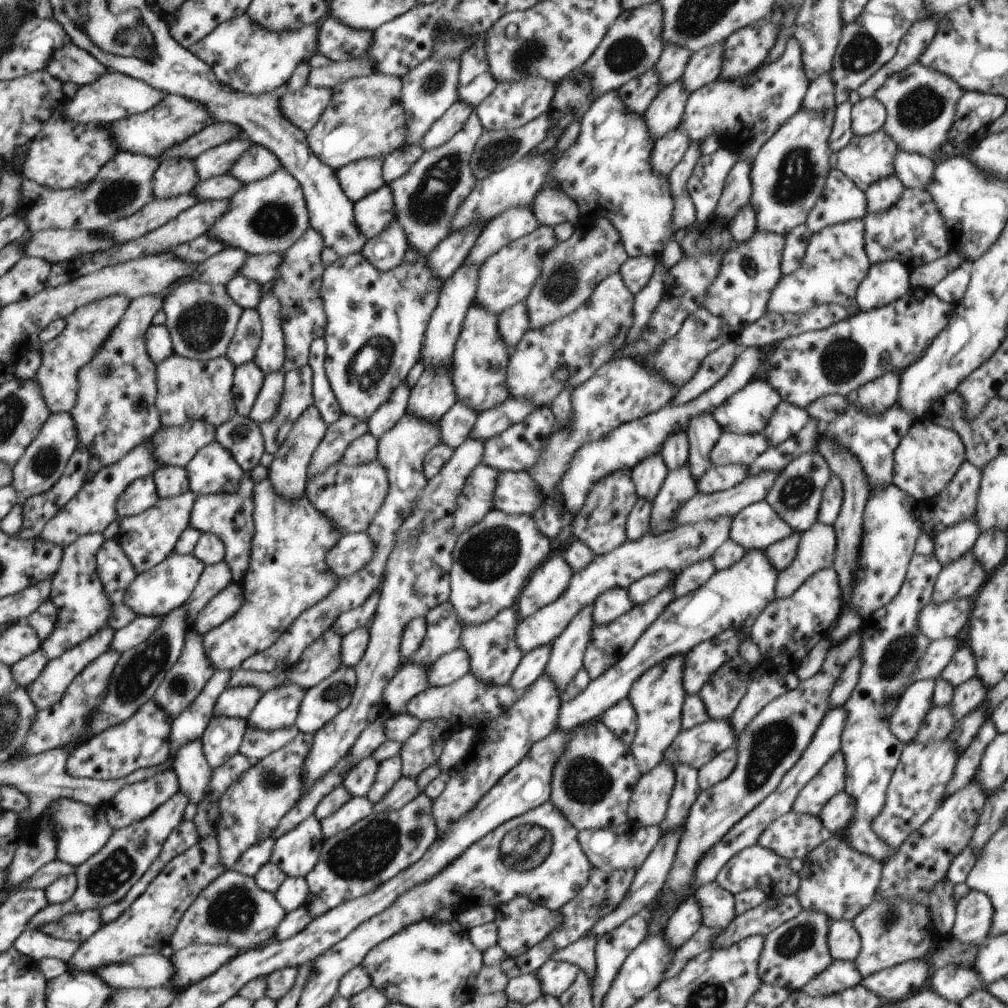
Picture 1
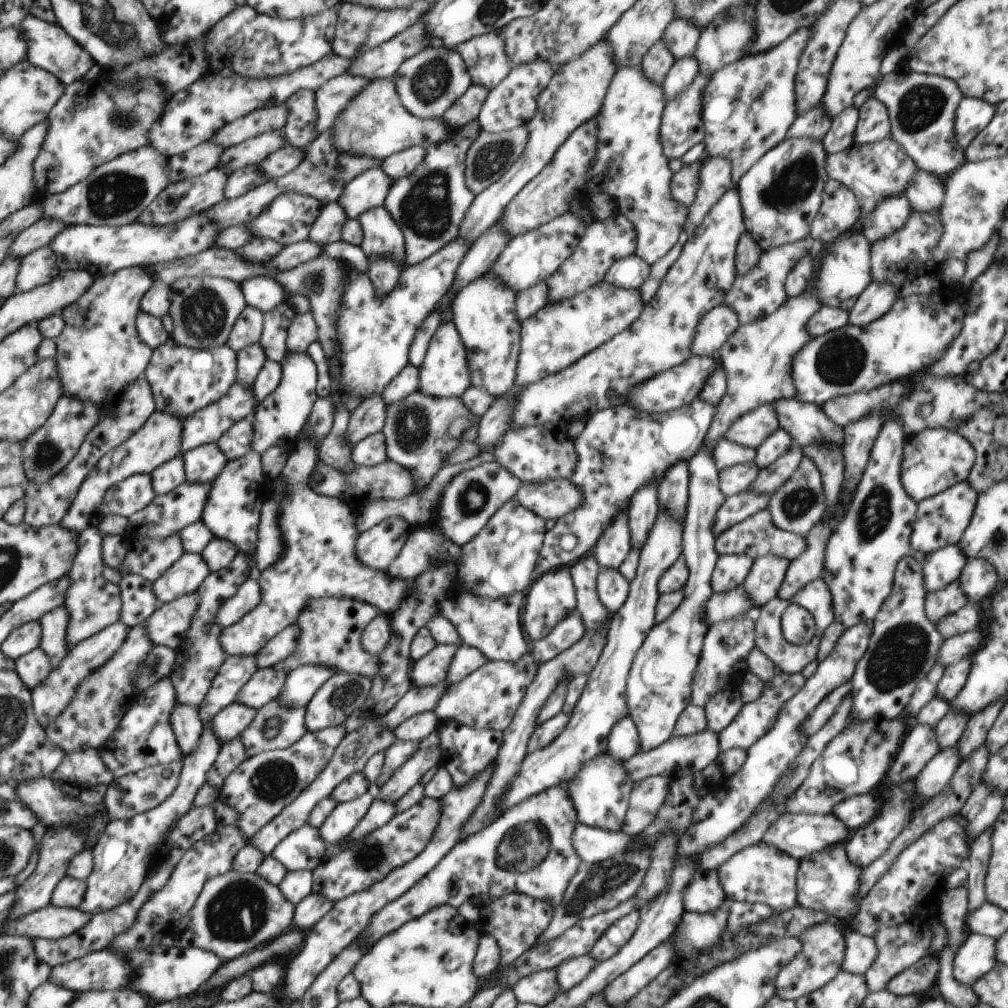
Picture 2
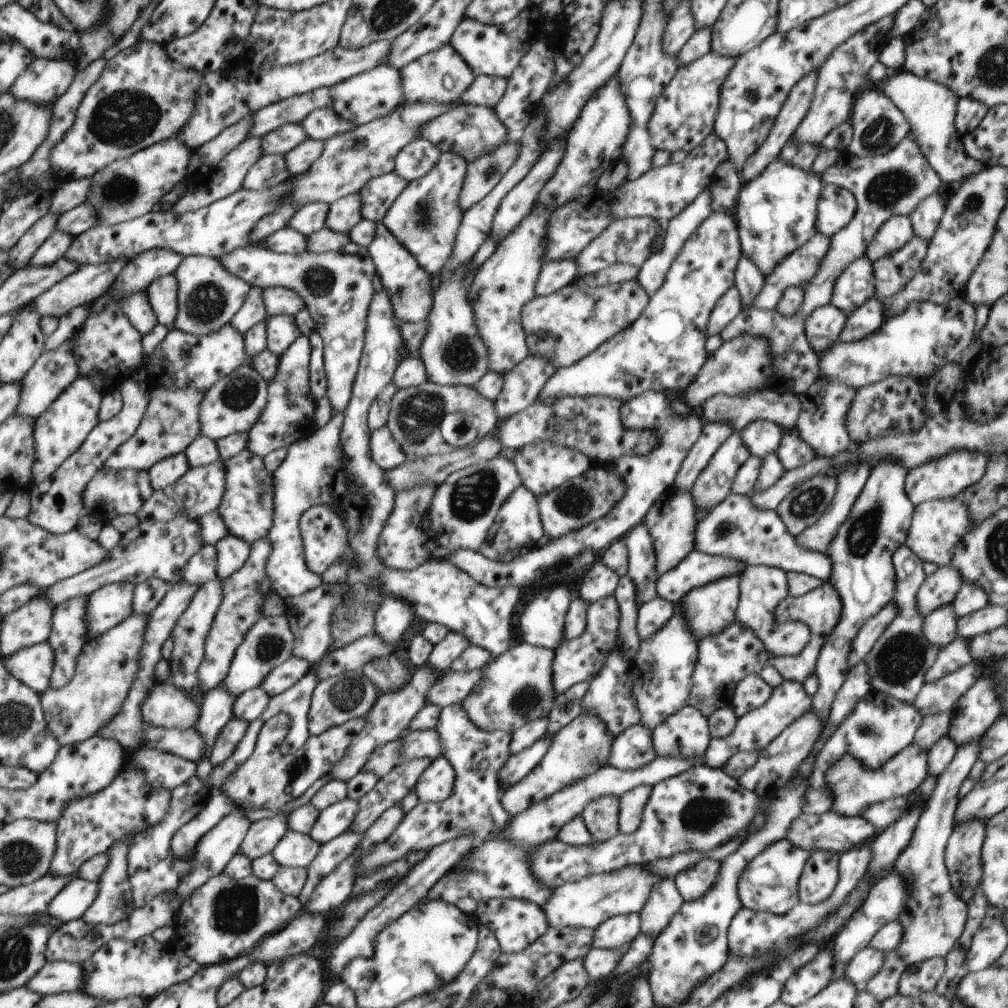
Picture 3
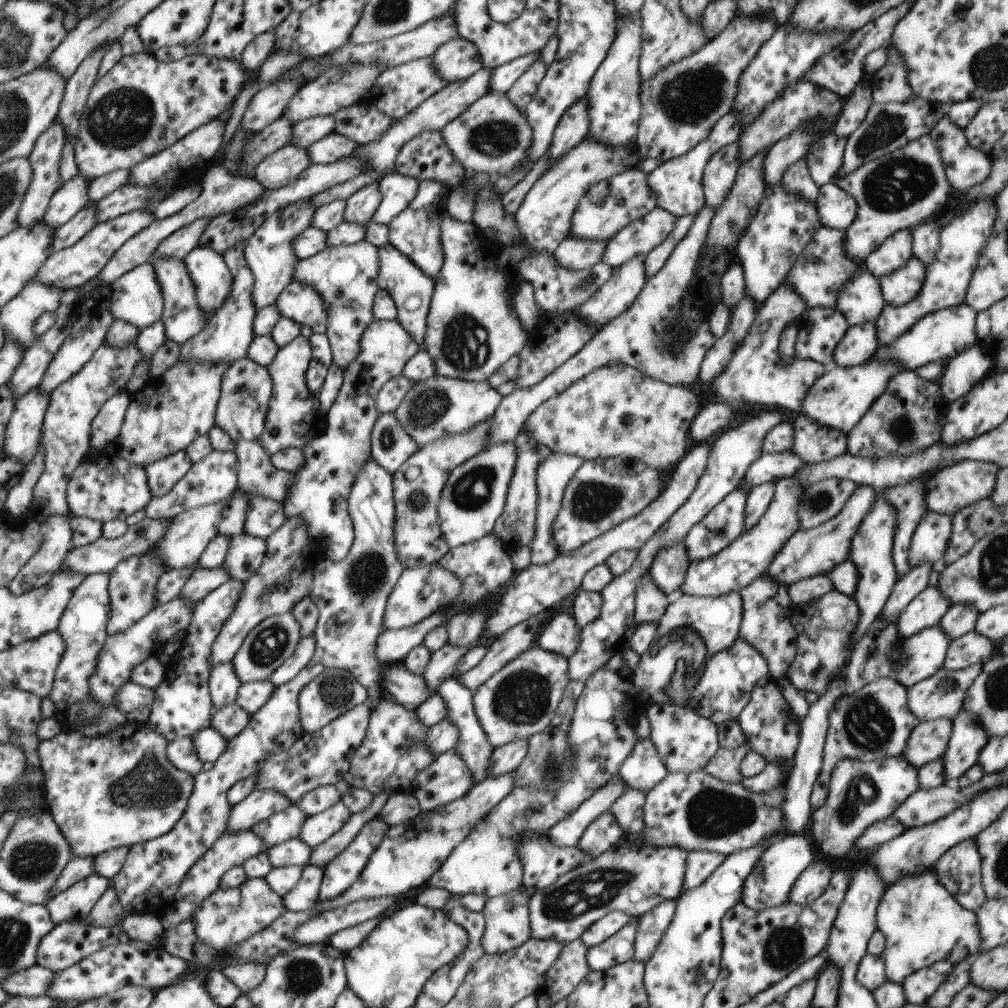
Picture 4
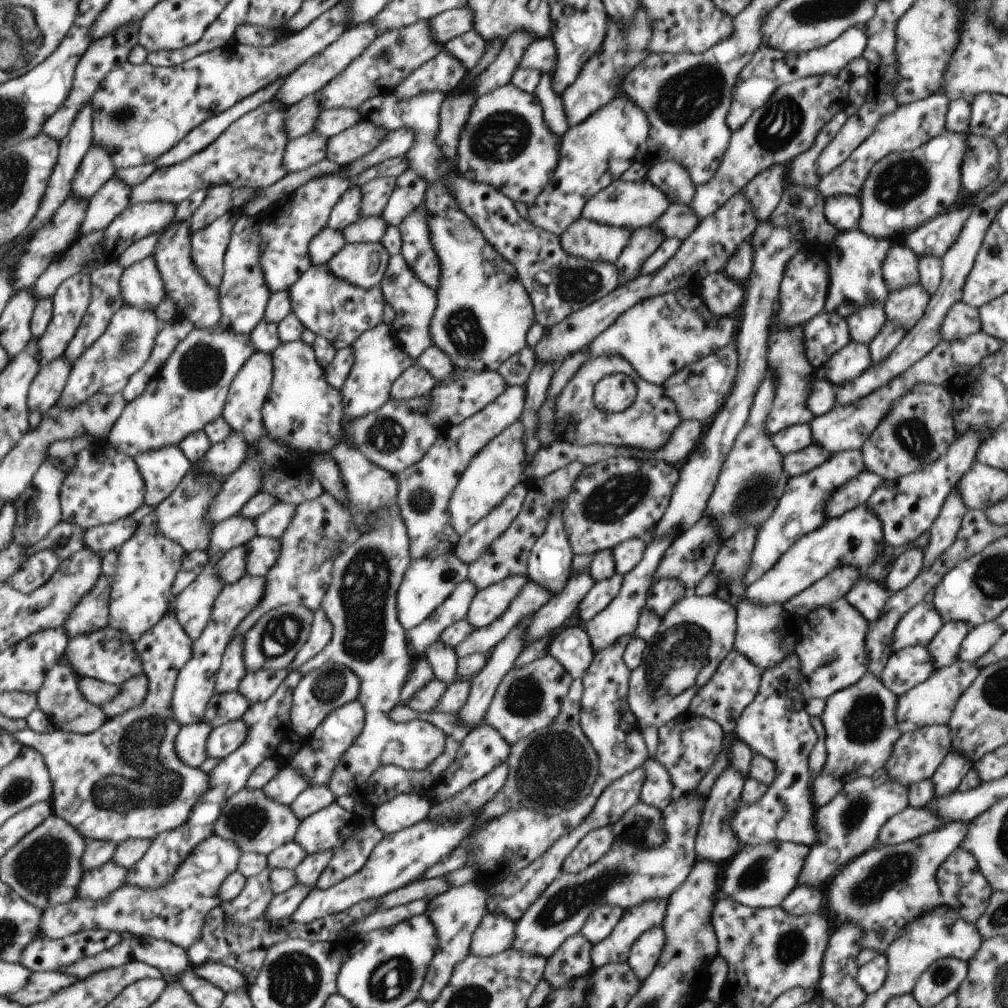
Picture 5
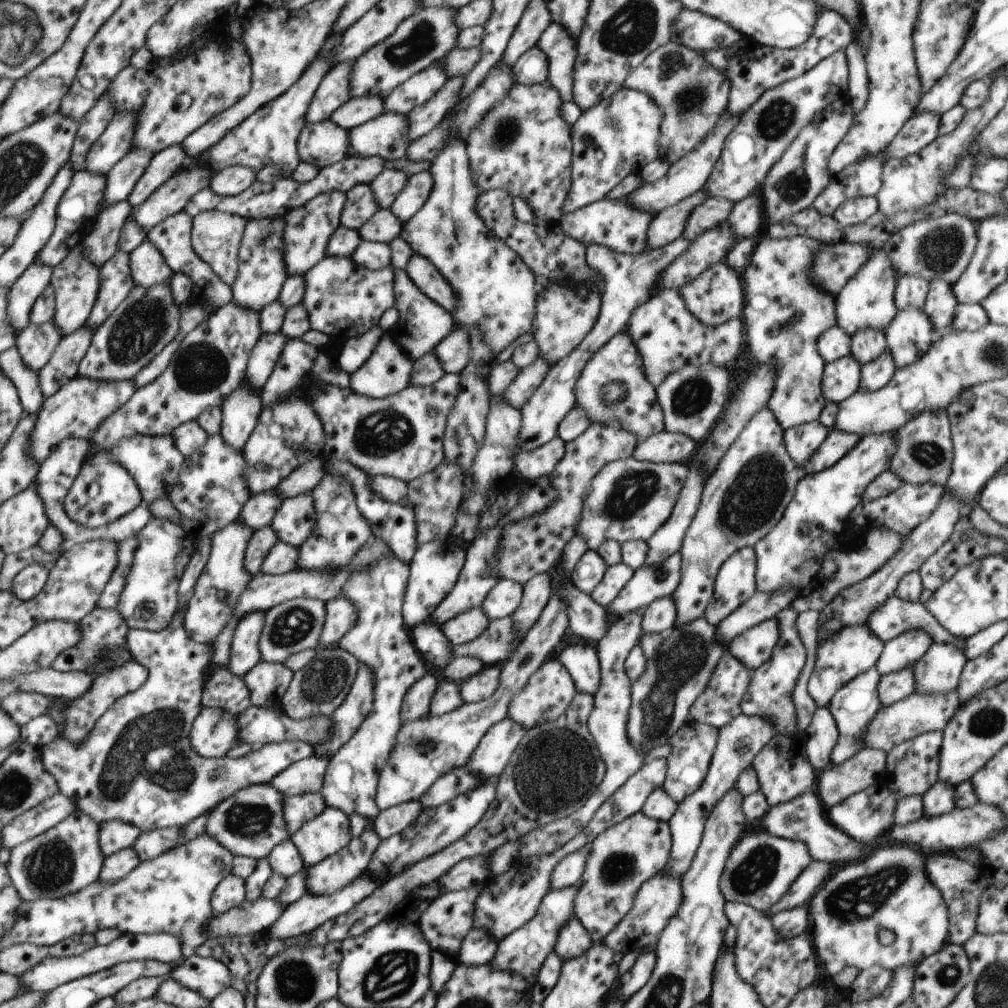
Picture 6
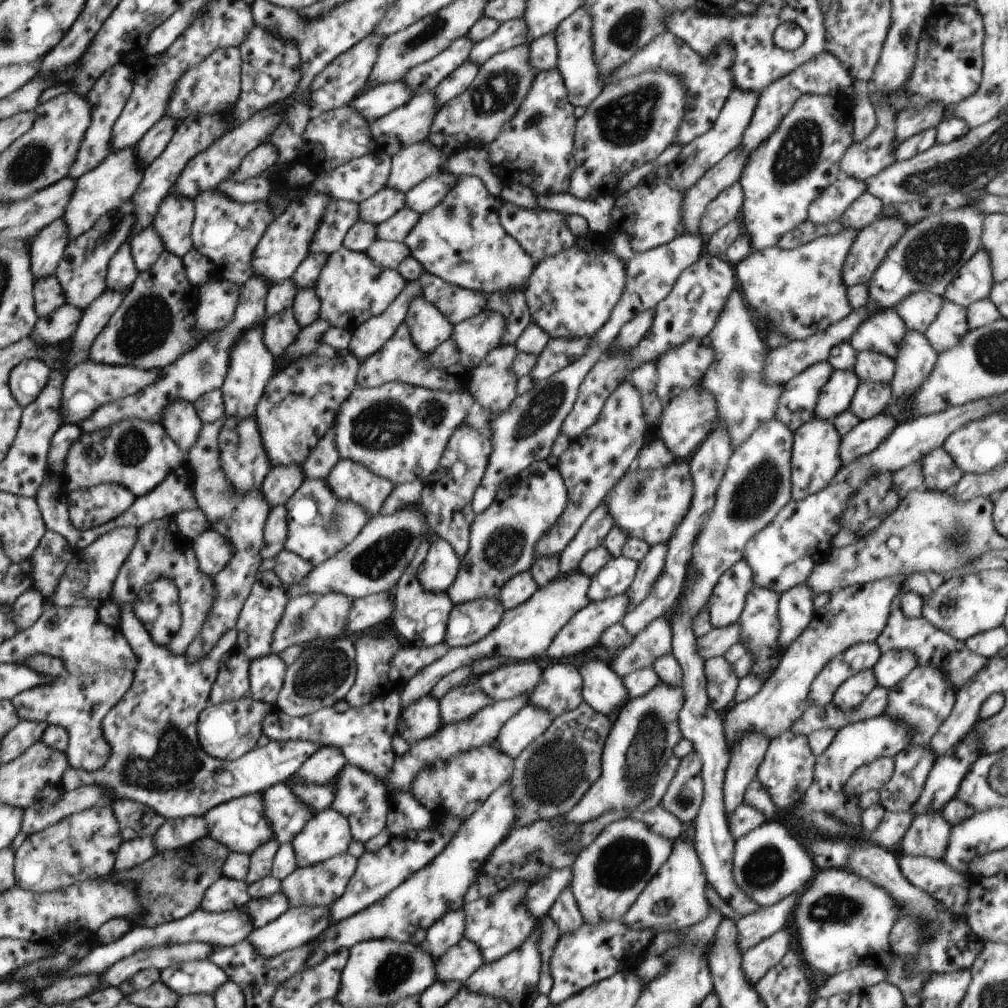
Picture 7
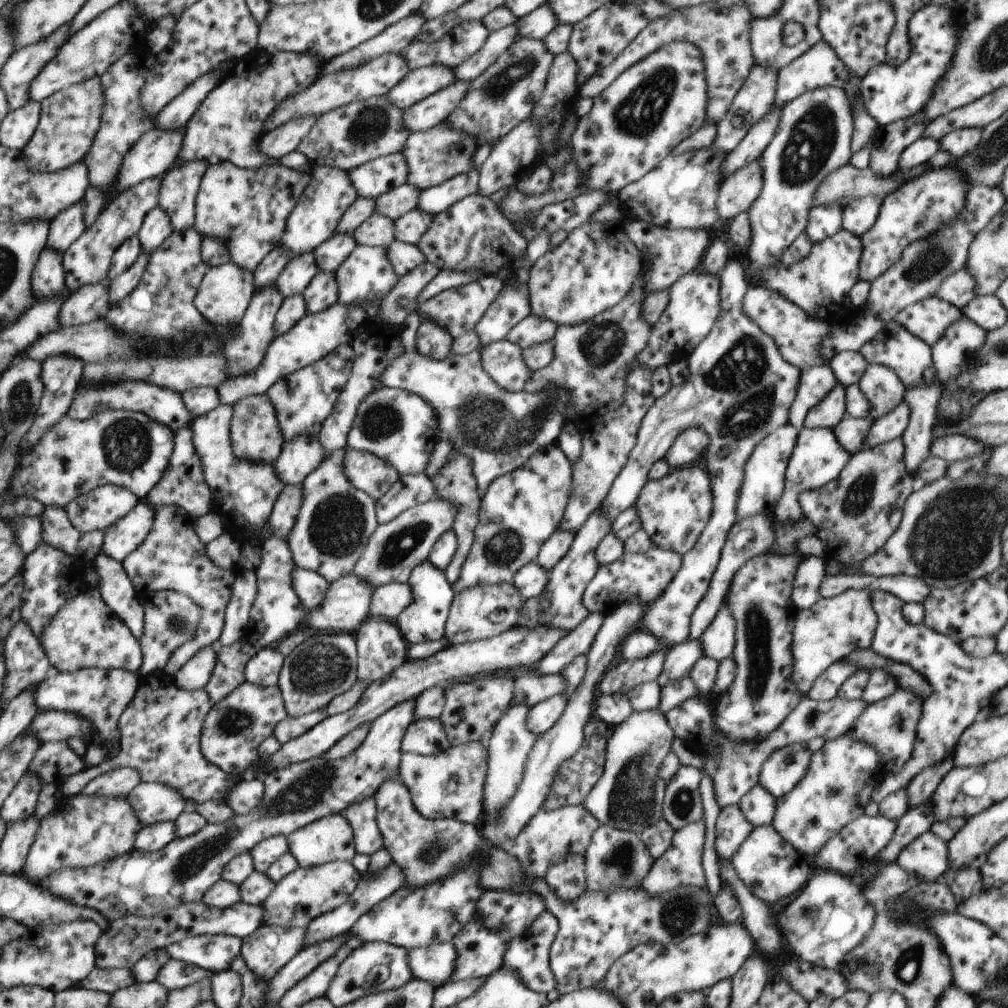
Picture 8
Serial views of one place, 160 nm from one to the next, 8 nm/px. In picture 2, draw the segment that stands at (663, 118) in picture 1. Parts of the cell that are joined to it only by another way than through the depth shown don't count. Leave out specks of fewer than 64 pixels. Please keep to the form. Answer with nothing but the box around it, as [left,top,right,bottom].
[662,55,699,102]

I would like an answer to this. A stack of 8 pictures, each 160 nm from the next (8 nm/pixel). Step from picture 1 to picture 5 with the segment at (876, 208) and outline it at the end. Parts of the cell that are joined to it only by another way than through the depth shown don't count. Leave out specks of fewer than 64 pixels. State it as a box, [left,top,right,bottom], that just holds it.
[882,244,919,291]

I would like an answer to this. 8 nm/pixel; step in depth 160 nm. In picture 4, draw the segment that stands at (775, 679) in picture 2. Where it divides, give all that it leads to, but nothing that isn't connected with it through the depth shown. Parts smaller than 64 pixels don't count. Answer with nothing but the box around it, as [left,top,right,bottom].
[704,741,754,783]

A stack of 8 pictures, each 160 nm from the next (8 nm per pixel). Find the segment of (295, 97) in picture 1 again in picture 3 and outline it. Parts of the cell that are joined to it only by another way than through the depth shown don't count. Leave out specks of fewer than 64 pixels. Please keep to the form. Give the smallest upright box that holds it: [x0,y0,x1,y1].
[332,63,405,125]

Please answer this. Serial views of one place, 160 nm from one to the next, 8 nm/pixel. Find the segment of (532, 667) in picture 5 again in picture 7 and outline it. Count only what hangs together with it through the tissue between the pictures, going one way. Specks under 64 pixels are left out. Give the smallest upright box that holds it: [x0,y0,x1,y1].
[528,661,583,717]

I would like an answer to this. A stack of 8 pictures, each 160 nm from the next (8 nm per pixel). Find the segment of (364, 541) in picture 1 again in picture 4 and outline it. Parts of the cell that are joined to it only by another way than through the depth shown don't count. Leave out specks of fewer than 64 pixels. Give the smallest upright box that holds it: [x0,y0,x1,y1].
[393,417,495,569]

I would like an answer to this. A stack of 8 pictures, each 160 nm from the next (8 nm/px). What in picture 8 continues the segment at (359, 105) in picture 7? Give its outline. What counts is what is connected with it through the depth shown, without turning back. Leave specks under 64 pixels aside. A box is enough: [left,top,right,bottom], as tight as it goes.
[386,65,456,110]

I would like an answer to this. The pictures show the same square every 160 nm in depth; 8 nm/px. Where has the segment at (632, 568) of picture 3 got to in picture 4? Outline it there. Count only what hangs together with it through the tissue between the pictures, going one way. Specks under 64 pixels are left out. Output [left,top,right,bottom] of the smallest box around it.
[635,575,680,624]

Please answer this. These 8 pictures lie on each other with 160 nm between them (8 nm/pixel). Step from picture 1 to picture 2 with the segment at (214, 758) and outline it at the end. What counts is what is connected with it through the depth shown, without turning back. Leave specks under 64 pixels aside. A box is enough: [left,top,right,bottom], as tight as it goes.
[210,701,257,743]

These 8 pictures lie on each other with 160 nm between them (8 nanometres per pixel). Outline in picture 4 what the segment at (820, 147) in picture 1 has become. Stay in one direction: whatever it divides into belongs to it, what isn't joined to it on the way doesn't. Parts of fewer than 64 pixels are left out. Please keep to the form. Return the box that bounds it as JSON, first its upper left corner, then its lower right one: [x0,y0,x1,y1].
[733,184,823,308]

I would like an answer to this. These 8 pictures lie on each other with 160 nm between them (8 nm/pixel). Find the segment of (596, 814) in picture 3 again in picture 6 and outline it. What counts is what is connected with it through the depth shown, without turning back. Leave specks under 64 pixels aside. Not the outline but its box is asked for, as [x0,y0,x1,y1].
[549,844,591,892]

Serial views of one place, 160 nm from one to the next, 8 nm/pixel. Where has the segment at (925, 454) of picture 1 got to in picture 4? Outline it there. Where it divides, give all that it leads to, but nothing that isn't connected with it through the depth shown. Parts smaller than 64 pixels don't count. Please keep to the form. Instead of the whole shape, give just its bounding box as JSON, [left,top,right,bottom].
[925,459,999,517]

